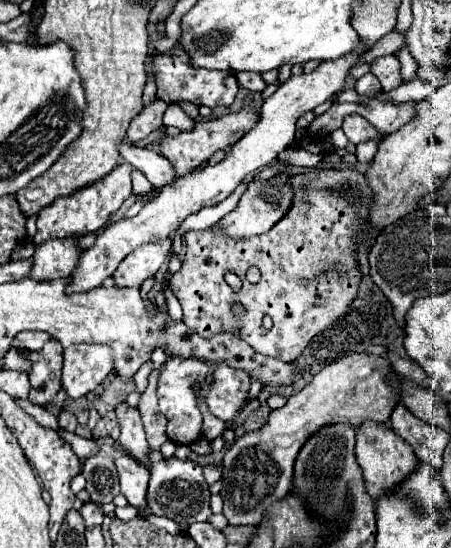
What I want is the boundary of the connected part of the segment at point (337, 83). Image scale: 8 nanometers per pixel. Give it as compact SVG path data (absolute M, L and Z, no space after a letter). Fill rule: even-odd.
M361 50L351 52L339 60L321 62L321 66L317 70L313 70L311 74L291 76L285 84L281 84L277 88L277 92L265 100L265 104L259 112L257 124L239 142L235 142L231 146L231 150L227 150L227 154L221 162L217 162L215 166L203 166L203 168L189 172L185 178L179 178L173 186L165 186L165 190L161 190L159 196L153 202L149 202L137 216L123 218L117 224L113 224L111 228L105 228L97 236L97 242L83 252L83 256L77 264L77 272L73 274L73 284L67 288L67 292L87 292L87 290L101 286L103 280L109 278L113 274L113 270L117 270L121 260L129 252L133 252L139 244L169 238L183 224L183 220L189 214L199 212L201 208L219 204L245 178L249 178L257 170L261 170L267 164L271 164L273 160L277 160L277 154L295 140L295 128L297 128L299 116L305 114L307 110L313 110L315 106L319 106L327 98L331 98L335 92L339 92L343 88L349 68L359 60L359 56L361 56Z

